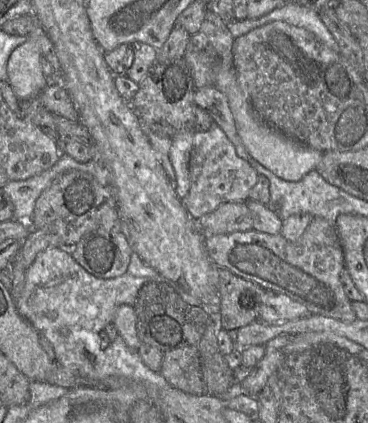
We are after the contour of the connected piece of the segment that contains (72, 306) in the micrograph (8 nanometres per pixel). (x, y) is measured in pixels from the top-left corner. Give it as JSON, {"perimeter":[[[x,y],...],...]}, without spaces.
{"perimeter":[[[49,247],[39,252],[26,269],[24,287],[21,295],[16,298],[16,307],[21,316],[53,345],[56,362],[75,374],[80,374],[82,368],[85,368],[95,379],[94,360],[82,355],[82,348],[101,348],[99,332],[113,324],[115,312],[120,305],[134,307],[139,289],[148,280],[150,277],[135,277],[128,272],[111,279],[97,278],[74,260],[68,248]]]}

